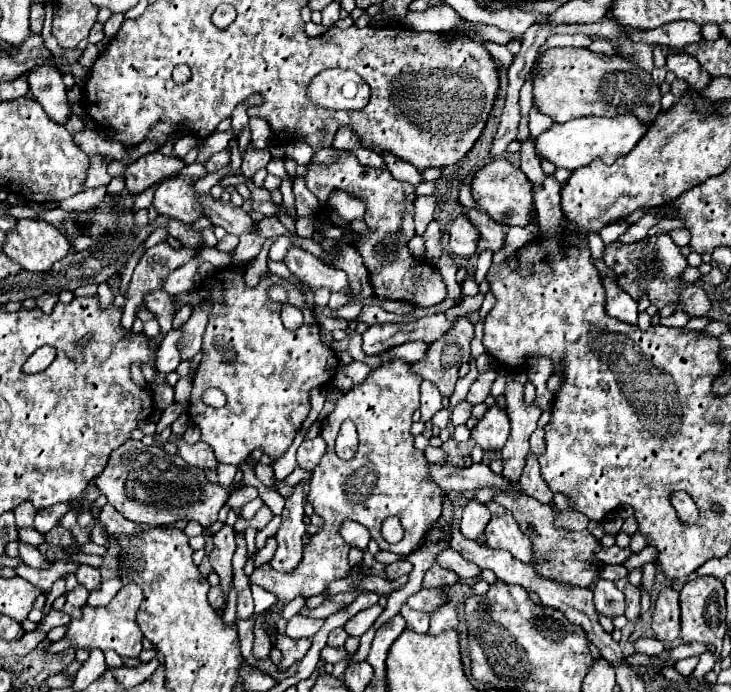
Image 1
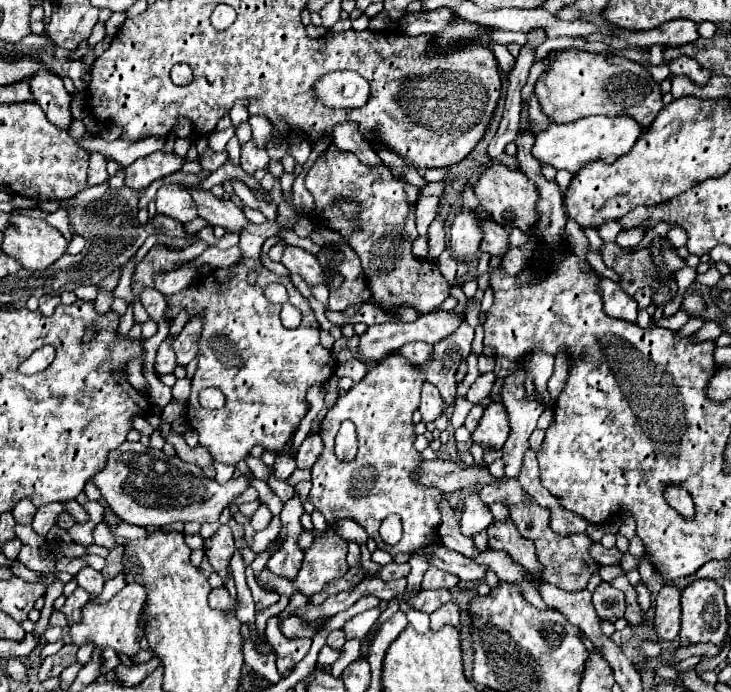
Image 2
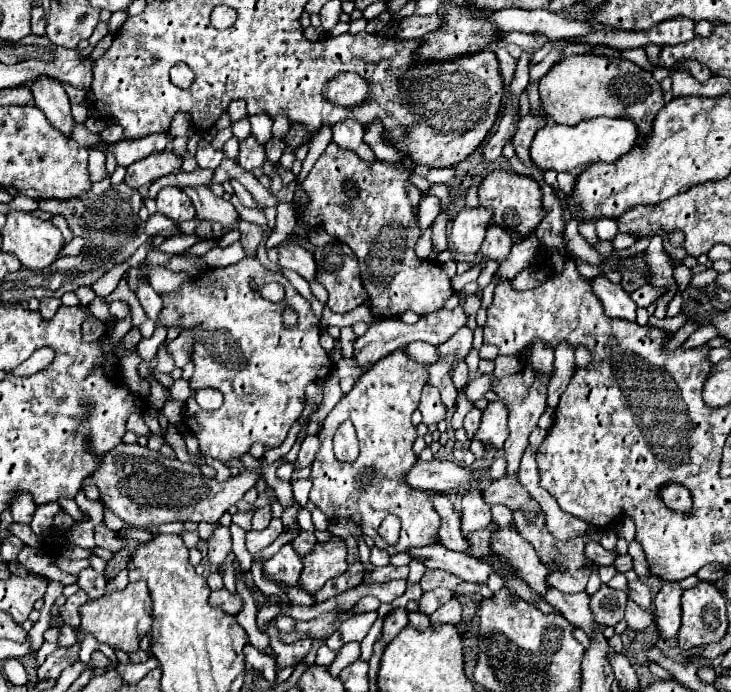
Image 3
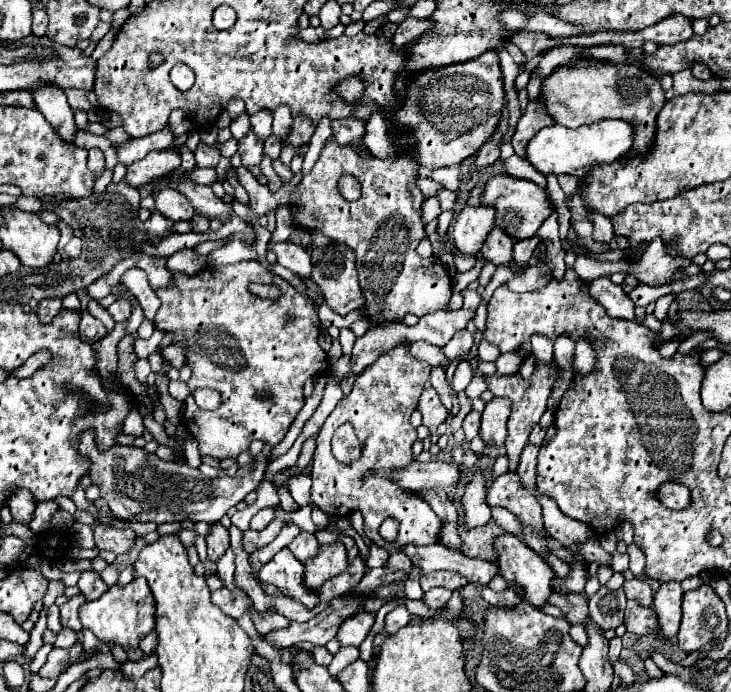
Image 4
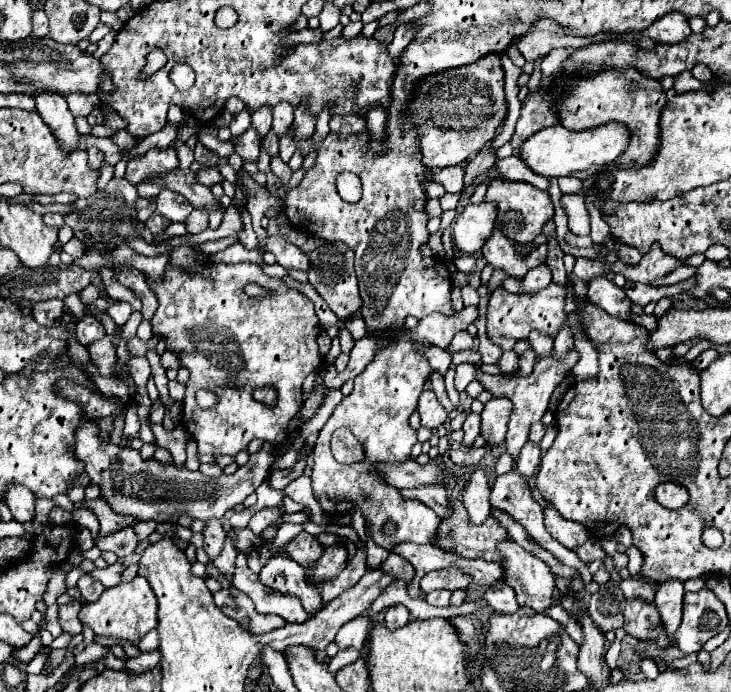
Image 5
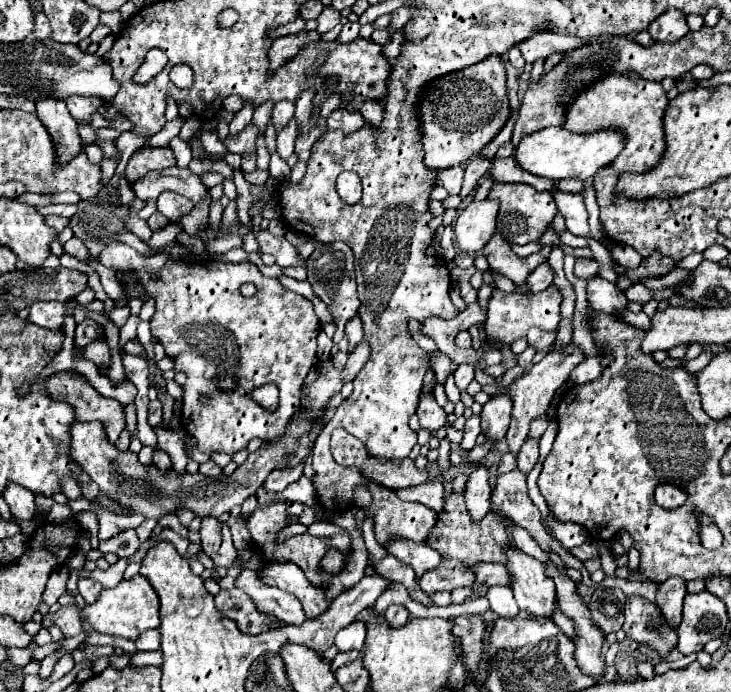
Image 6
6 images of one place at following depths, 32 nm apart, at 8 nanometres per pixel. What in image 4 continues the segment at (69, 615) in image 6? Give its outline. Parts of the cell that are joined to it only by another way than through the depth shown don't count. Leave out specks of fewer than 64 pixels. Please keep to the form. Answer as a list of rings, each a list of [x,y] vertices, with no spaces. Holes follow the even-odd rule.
[[[78,594],[74,598],[70,598],[64,606],[60,606],[60,622],[64,628],[70,628],[74,632],[80,632],[82,630],[82,624],[78,620],[78,608],[84,604],[84,596]]]

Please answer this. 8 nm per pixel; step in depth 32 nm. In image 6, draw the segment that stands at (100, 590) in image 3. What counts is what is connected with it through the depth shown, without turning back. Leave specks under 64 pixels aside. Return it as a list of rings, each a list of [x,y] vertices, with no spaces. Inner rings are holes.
[[[80,578],[80,580],[78,580],[78,592],[80,592],[80,596],[86,600],[86,604],[96,602],[98,596],[100,596],[100,590],[102,590],[100,582],[96,582],[96,580],[92,580],[92,578]]]

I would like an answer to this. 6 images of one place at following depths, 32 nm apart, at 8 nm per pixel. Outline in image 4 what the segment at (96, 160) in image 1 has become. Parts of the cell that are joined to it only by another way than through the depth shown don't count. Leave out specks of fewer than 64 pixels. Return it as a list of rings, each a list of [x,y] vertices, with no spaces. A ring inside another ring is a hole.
[[[90,148],[88,150],[88,168],[100,176],[104,172],[104,154],[98,148]]]

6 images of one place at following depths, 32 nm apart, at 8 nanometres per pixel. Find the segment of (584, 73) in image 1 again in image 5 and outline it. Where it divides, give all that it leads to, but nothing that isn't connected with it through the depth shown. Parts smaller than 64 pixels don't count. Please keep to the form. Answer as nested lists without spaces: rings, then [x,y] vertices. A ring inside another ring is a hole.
[[[602,70],[584,78],[560,80],[564,94],[562,100],[556,102],[556,110],[560,122],[568,130],[584,130],[598,128],[600,124],[620,122],[630,132],[628,148],[614,162],[616,168],[642,168],[648,166],[658,150],[660,150],[660,114],[666,106],[666,92],[662,90],[658,80],[650,80],[638,70]]]

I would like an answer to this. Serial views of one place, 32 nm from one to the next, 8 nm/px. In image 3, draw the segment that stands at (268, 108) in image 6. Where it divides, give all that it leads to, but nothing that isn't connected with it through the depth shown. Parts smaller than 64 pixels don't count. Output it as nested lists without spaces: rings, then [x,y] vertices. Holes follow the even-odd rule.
[[[260,112],[256,116],[250,116],[250,124],[252,124],[252,134],[260,144],[266,144],[272,138],[272,118],[268,114]]]

